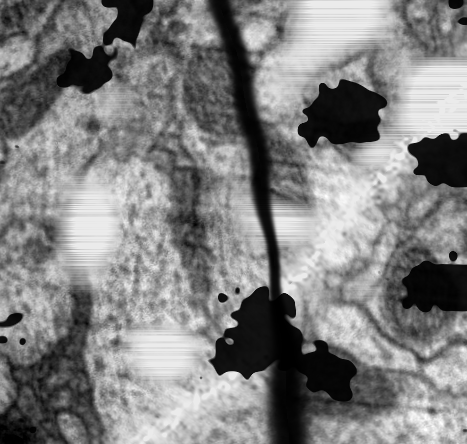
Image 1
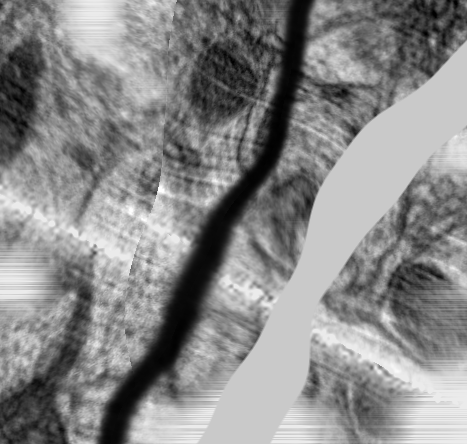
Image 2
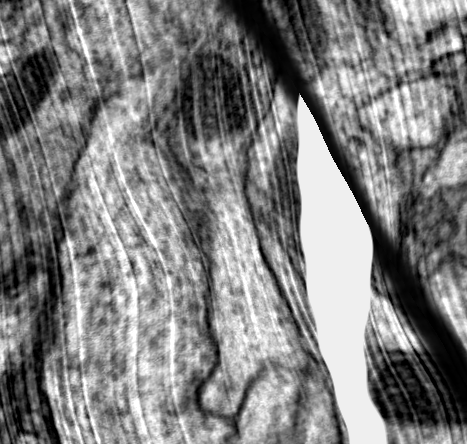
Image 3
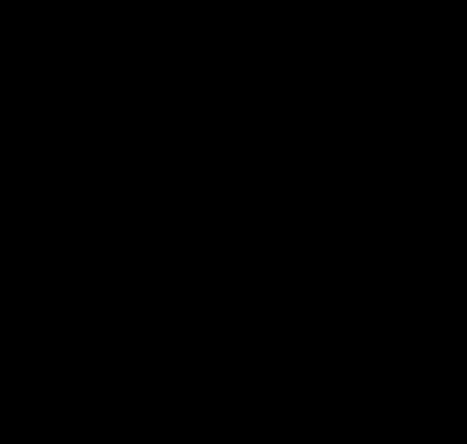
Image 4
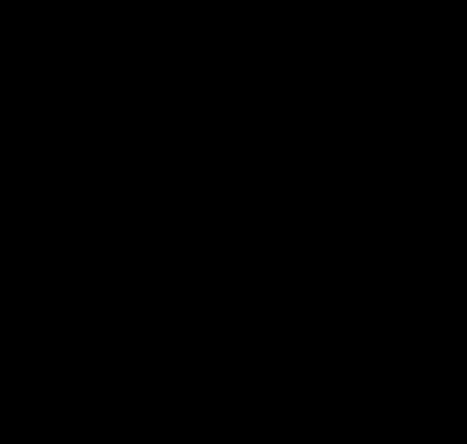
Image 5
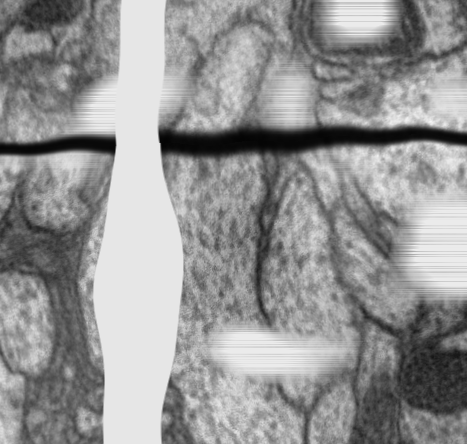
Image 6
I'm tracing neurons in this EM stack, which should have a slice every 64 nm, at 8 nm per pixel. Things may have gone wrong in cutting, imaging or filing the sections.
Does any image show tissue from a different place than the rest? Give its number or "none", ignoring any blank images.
none

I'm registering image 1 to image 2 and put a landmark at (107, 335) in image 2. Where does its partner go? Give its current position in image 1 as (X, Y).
(111, 303)

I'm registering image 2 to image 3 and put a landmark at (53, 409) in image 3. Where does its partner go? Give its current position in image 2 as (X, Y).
(64, 426)

